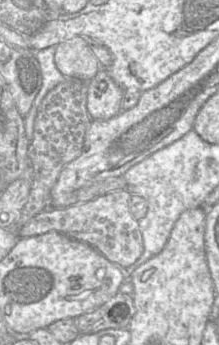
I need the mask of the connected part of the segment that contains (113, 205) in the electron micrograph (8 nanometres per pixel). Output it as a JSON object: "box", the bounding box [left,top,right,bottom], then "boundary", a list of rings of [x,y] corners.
{"box":[18,189,144,270],"boundary":[[[123,189],[82,204],[66,208],[45,209],[18,231],[18,237],[27,238],[56,231],[89,244],[110,262],[125,270],[140,258],[144,250],[139,223],[130,212],[131,196],[132,194],[128,190]]]}

